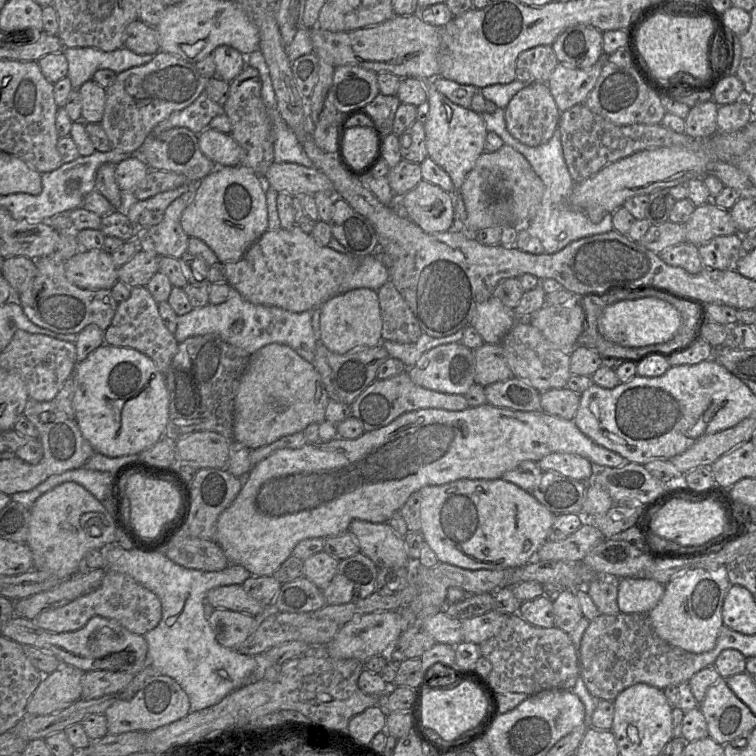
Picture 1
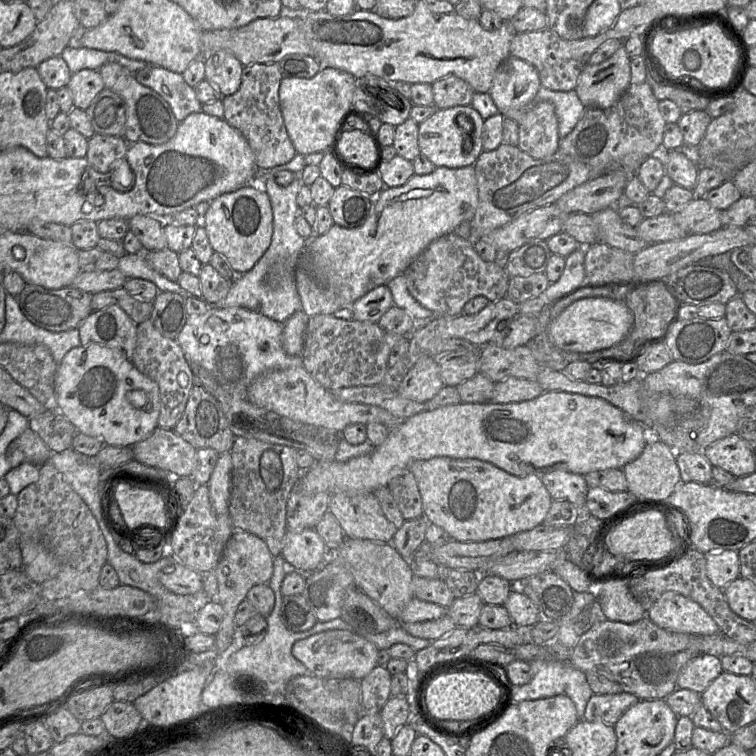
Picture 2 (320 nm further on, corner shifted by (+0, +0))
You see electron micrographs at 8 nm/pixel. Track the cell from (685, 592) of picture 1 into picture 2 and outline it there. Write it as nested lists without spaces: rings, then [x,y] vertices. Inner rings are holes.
[[[724,550],[706,553],[705,556],[707,576],[716,587],[724,589],[740,576],[738,551]]]

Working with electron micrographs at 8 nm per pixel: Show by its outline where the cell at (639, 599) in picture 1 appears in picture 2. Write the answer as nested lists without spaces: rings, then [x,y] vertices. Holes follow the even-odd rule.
[[[676,592],[664,593],[646,616],[665,630],[689,635],[721,634],[711,616],[695,601]]]

